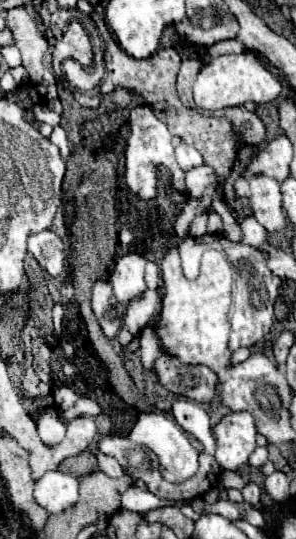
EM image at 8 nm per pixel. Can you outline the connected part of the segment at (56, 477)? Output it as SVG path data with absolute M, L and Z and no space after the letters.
M61 470L47 472L35 482L35 500L49 514L59 514L79 498L79 478Z

